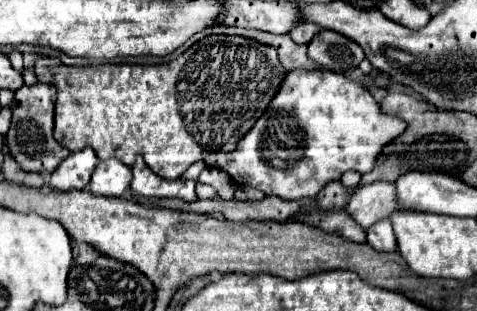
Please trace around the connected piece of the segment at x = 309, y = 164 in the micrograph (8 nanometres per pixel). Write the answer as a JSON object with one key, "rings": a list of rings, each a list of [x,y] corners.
{"rings":[[[297,68],[285,74],[279,94],[247,132],[247,138],[211,166],[225,170],[237,186],[253,186],[265,196],[299,200],[315,196],[327,182],[341,180],[347,170],[361,174],[371,170],[379,150],[405,128],[401,118],[381,112],[363,84],[331,70]]]}

